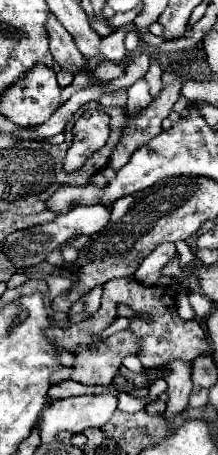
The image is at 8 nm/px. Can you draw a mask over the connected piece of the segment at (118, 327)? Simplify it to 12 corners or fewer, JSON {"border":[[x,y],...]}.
{"border":[[118,318],[99,337],[106,339],[129,327],[128,318]]}

